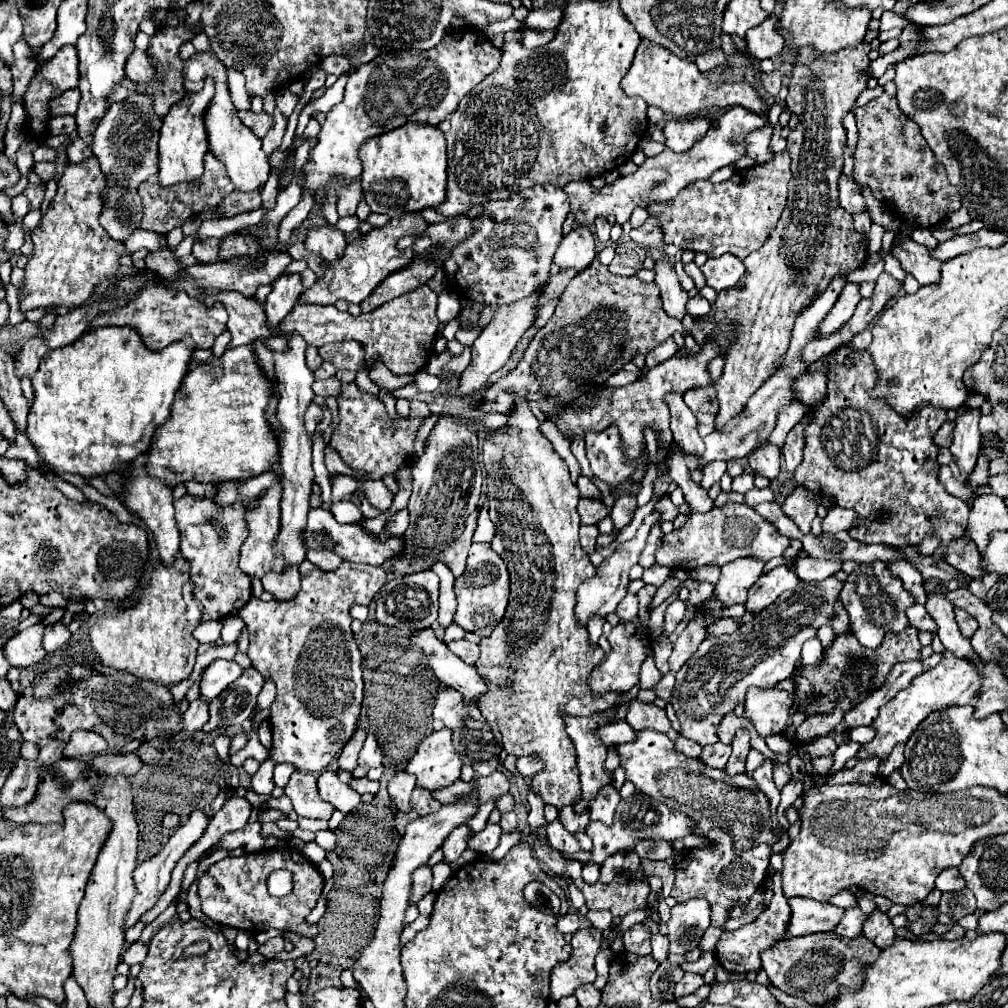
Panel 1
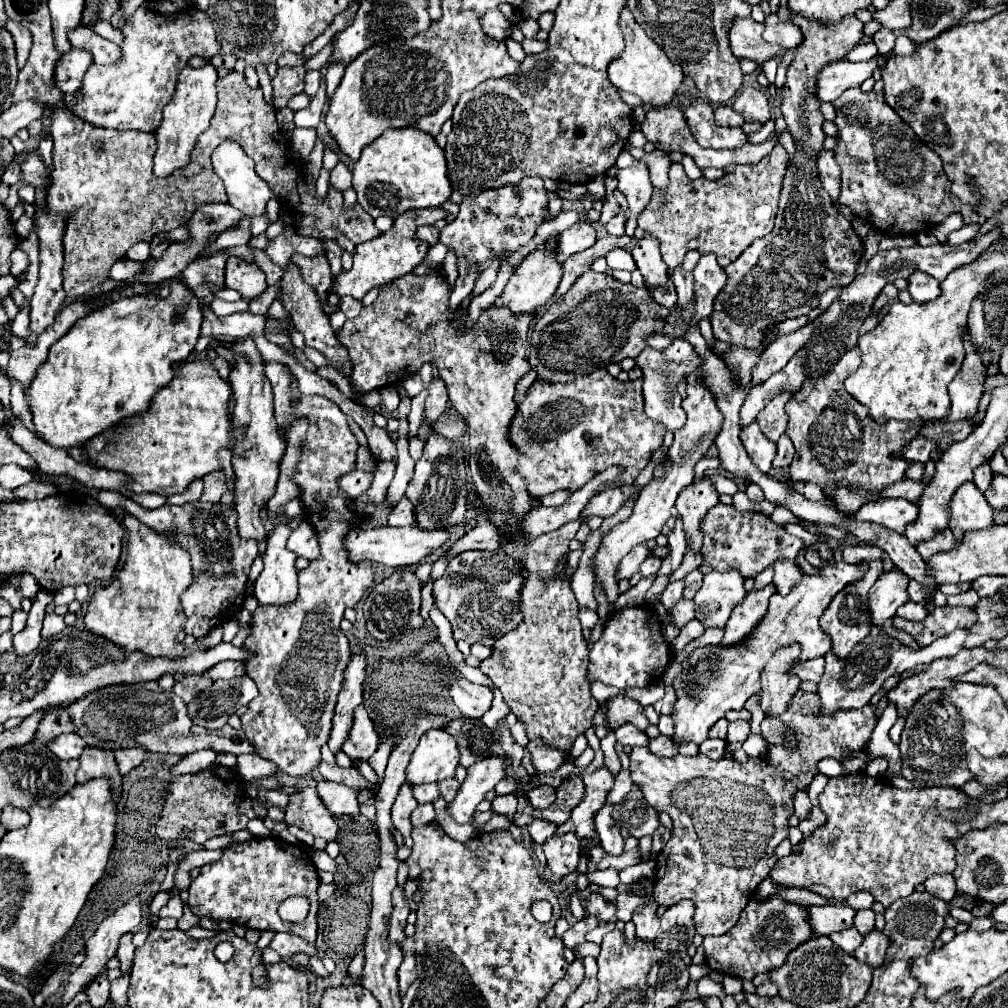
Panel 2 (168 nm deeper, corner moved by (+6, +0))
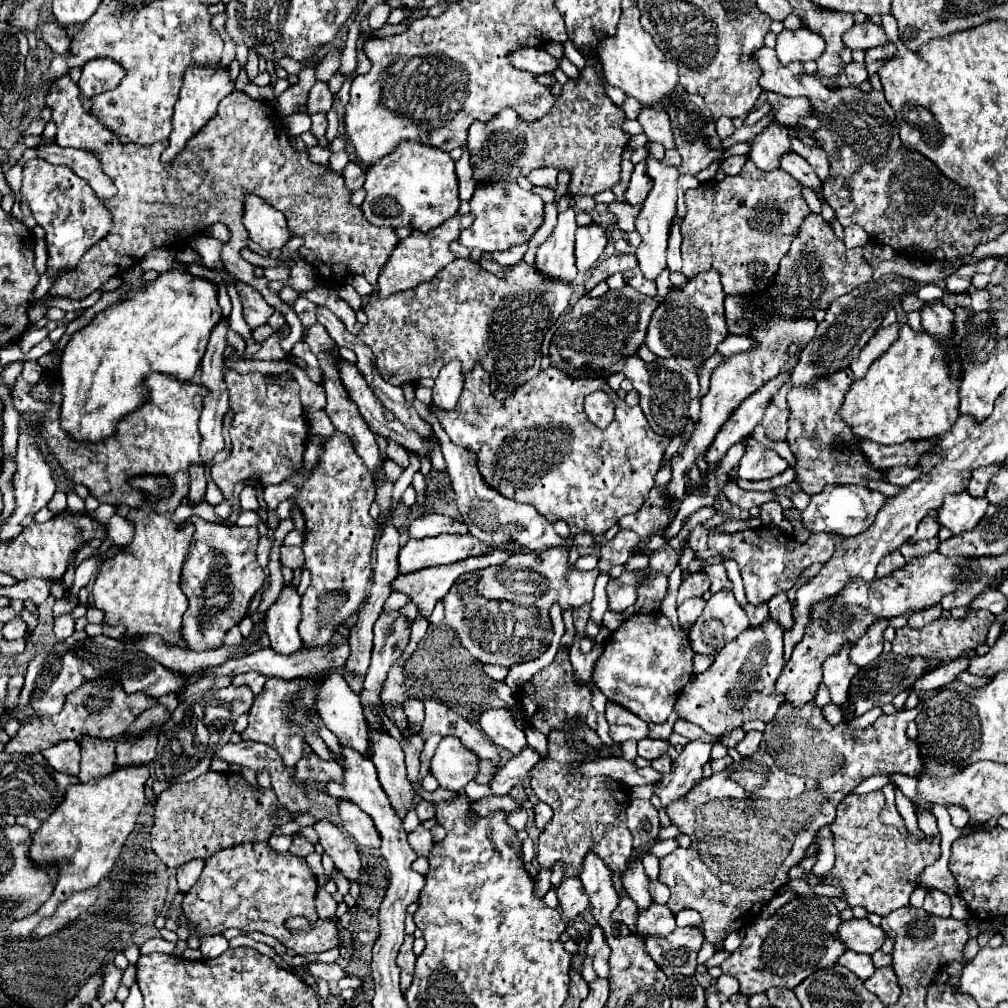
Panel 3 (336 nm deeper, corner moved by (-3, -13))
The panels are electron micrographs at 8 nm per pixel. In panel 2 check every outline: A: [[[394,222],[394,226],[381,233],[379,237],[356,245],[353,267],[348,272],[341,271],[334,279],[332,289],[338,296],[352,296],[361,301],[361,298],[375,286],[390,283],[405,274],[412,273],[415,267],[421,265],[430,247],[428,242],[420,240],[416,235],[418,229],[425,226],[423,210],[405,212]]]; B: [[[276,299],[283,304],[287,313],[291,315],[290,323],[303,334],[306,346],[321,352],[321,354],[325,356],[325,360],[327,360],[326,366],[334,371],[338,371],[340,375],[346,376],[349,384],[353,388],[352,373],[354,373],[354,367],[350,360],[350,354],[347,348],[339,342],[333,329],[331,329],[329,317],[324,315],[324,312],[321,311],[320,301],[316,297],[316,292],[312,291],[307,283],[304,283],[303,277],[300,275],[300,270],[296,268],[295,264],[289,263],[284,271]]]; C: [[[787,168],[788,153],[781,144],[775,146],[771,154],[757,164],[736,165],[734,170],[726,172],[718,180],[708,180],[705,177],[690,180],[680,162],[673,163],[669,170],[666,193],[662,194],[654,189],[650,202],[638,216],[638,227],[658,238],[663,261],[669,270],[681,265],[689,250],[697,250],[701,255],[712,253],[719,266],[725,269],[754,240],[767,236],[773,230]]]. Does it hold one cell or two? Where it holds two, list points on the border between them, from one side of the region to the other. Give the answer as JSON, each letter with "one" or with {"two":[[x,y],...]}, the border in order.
{"A":"one","B":"one","C":"one"}

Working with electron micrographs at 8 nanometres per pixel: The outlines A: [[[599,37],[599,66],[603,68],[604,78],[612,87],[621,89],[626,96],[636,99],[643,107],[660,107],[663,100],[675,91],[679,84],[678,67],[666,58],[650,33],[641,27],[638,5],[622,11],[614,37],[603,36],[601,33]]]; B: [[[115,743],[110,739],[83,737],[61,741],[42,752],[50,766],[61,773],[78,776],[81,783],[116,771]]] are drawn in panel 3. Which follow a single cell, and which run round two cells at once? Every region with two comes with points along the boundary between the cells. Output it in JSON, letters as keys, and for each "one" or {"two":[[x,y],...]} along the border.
{"A":"one","B":{"two":[[79,740],[80,760],[77,775]]}}

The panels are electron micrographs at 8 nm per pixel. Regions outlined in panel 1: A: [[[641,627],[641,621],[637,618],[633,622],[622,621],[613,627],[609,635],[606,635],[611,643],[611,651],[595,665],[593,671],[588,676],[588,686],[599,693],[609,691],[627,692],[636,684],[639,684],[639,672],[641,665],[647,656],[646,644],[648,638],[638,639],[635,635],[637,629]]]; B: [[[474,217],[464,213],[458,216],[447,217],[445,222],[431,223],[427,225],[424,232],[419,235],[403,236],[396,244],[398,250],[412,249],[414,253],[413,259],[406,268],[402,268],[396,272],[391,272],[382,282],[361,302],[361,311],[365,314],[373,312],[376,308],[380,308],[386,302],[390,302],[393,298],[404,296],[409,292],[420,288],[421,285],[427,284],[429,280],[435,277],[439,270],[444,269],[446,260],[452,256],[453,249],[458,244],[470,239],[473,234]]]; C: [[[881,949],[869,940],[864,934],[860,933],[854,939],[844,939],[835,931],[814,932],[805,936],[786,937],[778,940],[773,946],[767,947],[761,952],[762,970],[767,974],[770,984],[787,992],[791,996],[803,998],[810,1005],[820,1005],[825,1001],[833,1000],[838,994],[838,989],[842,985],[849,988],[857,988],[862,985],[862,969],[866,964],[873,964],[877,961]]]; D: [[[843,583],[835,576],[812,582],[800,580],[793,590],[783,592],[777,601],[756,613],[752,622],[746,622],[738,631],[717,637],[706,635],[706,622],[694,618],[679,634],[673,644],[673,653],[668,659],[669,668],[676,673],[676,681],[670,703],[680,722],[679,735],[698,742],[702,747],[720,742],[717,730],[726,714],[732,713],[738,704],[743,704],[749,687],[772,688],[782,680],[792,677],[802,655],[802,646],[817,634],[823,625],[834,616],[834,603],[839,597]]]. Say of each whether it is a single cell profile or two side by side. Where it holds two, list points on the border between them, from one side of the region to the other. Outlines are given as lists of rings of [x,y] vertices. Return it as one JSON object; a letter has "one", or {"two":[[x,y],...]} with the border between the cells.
{"A":"one","B":"one","C":"one","D":{"two":[[706,635],[695,653],[676,673]]}}

